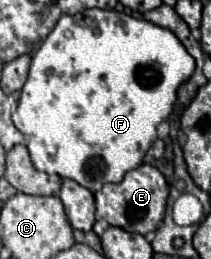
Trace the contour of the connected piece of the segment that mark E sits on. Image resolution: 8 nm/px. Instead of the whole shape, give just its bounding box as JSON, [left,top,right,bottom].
[94,165,168,235]

